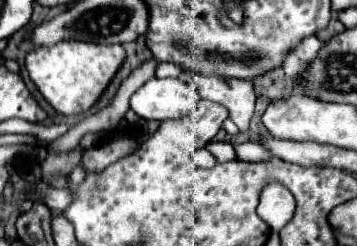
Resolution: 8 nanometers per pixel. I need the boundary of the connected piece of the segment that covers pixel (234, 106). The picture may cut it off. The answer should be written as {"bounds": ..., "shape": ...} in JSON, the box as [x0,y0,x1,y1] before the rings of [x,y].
{"bounds":[186,74,256,132],"shape":[[[190,74],[186,82],[194,86],[202,98],[226,106],[230,112],[230,120],[240,128],[240,132],[248,130],[256,102],[252,80],[242,78],[222,80],[202,74]]]}

